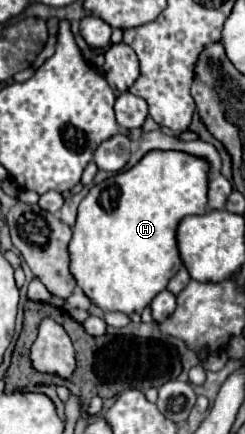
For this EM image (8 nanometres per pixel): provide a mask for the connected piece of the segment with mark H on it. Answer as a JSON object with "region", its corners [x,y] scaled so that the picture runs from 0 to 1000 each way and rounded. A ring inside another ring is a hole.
{"region":[[[608,350],[535,392],[388,424],[322,470],[298,548],[282,558],[282,622],[347,682],[420,719],[576,724],[673,668],[690,641],[747,613],[714,562],[714,530],[747,498],[829,493],[845,475],[845,373],[755,350]]]}

